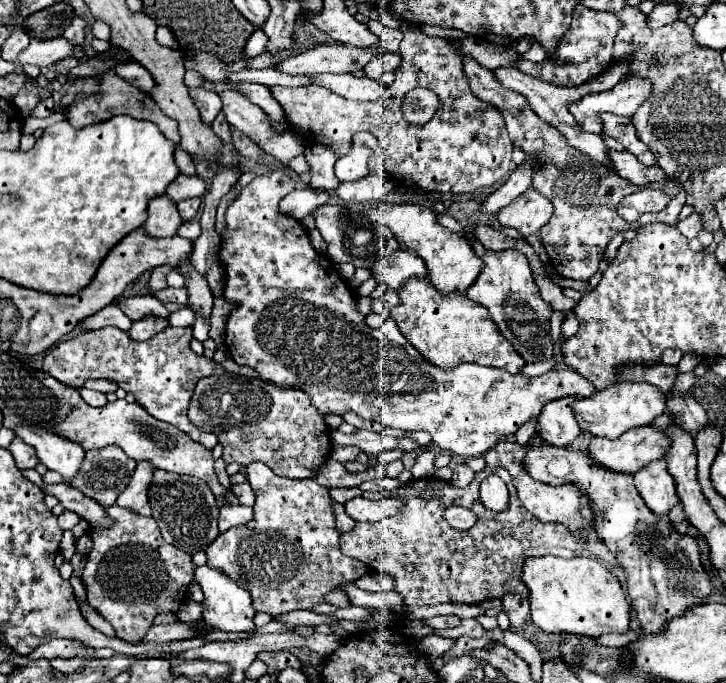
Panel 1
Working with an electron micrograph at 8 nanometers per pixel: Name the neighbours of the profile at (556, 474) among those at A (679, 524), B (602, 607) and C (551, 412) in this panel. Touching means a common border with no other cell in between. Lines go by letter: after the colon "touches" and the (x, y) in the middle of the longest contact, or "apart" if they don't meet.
A: touches (674, 527)
B: touches (629, 602)
C: touches (555, 446)

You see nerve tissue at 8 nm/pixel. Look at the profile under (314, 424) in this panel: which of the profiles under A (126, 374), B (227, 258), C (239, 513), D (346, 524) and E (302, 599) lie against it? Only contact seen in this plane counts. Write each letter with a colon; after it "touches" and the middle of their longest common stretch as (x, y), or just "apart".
A: touches (190, 402)
B: touches (308, 397)
C: apart
D: apart
E: touches (277, 473)

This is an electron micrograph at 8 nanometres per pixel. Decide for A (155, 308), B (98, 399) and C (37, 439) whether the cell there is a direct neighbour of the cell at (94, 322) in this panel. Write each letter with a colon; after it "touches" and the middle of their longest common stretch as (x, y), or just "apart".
A: touches (123, 311)
B: apart
C: apart

